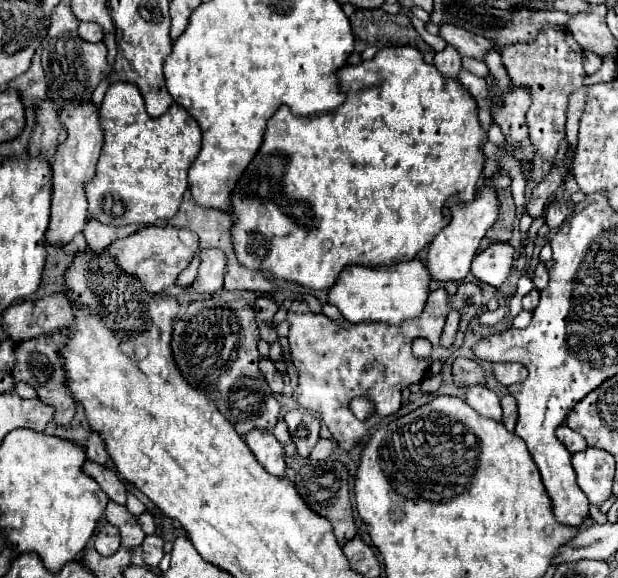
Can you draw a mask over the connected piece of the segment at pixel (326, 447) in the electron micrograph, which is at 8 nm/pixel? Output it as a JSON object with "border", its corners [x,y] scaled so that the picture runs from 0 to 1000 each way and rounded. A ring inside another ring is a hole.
{"border":[[[519,758],[519,761],[513,765],[513,772],[506,775],[506,782],[503,782],[503,796],[510,796],[510,799],[529,796],[542,775],[545,775],[542,761],[536,761],[536,758],[532,758],[532,761],[529,761],[529,758]]]}

